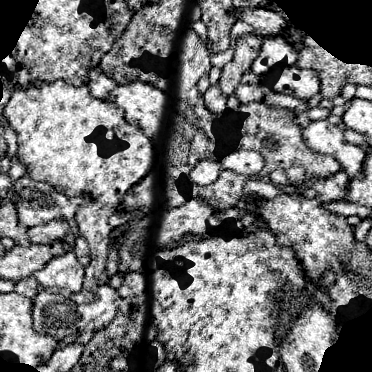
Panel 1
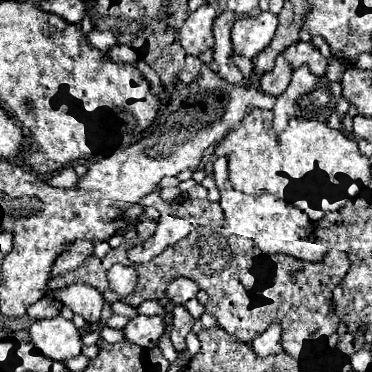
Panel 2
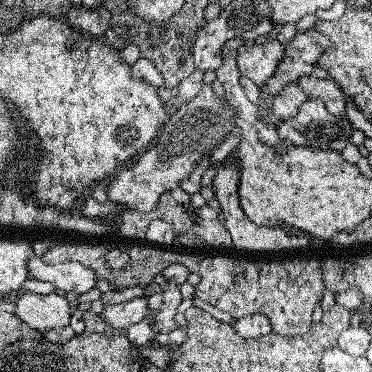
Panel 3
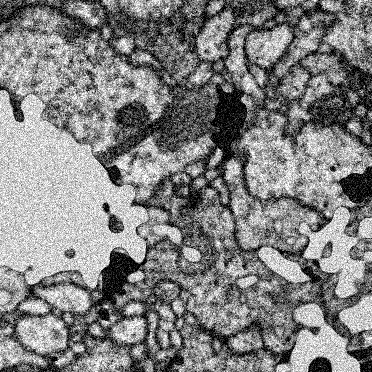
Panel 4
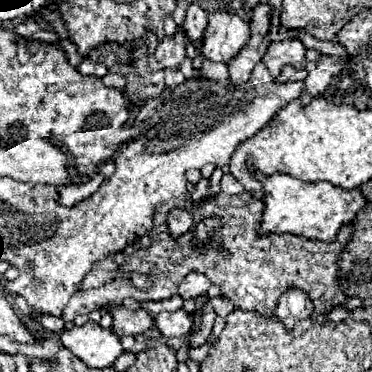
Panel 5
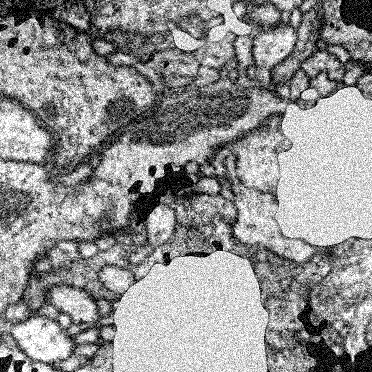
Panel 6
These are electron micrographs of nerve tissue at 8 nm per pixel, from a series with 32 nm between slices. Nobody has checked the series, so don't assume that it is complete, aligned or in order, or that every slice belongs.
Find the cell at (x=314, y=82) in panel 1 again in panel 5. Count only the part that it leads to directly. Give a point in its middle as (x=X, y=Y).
(x=173, y=325)

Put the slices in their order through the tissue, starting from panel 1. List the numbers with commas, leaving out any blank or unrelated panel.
1, 3, 4, 2, 6, 5

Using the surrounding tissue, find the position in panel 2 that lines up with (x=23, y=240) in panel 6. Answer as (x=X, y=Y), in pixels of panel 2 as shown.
(x=46, y=244)

